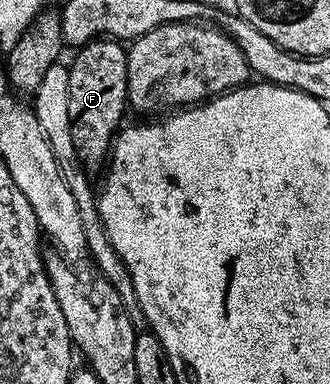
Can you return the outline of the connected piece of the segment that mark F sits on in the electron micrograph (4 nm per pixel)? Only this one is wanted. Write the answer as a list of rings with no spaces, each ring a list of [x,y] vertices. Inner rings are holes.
[[[92,39],[81,46],[74,54],[75,58],[72,62],[68,63],[68,113],[69,122],[71,128],[71,140],[73,140],[73,146],[77,152],[77,159],[79,159],[83,168],[86,171],[93,172],[93,170],[100,170],[106,165],[108,158],[110,157],[110,152],[113,148],[114,139],[116,137],[117,131],[120,129],[122,123],[123,112],[127,110],[127,90],[128,90],[128,80],[127,80],[127,52],[126,47],[119,43],[116,39]]]

